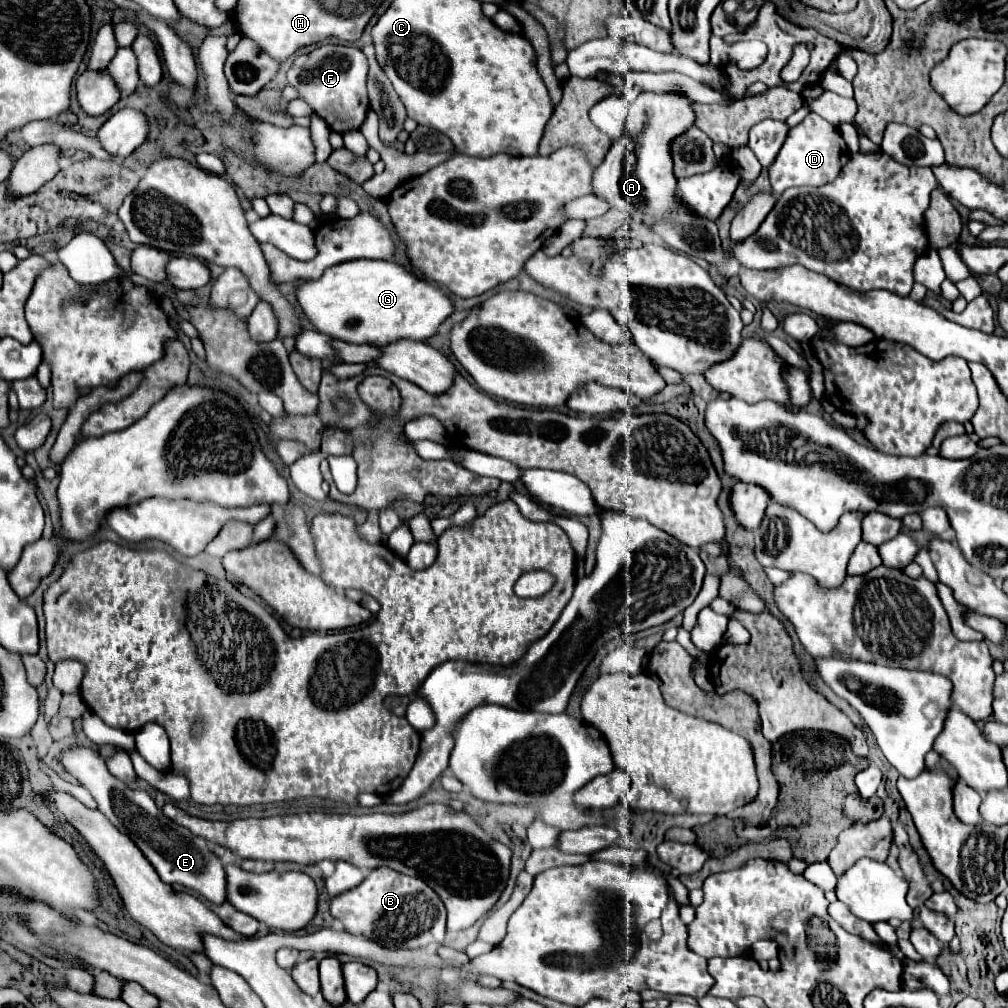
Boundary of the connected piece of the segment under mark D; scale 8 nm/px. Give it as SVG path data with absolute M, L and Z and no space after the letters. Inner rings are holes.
M807 114L795 128L789 130L783 148L777 154L777 160L769 168L771 190L779 198L787 188L793 186L825 186L837 178L841 168L849 160L849 150L837 130L817 114Z

